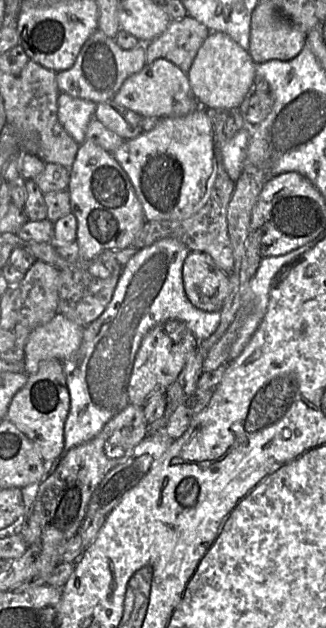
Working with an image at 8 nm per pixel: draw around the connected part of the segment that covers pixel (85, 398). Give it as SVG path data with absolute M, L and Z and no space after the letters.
M170 237L139 249L123 266L105 310L84 327L78 351L62 362L70 409L64 425L64 448L52 463L46 463L46 476L56 470L70 449L96 437L107 422L130 404L127 388L134 358L144 335L152 327L168 319L178 319L203 341L219 326L220 311L196 308L185 294L182 267L189 252L181 241Z

